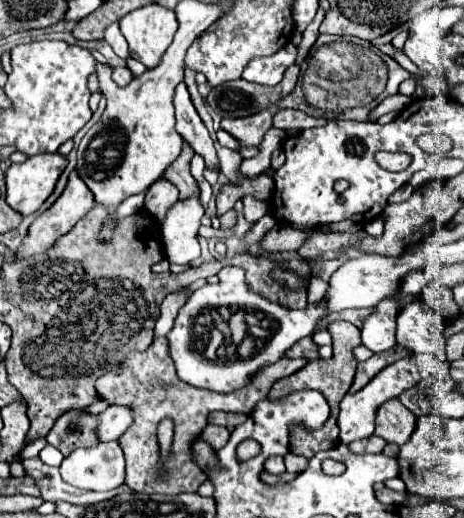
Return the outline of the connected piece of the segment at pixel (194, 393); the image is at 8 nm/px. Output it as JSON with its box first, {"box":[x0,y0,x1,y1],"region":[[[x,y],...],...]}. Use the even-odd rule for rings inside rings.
{"box":[95,336,307,494],"region":[[[153,336],[153,342],[149,344],[147,350],[129,352],[111,372],[107,372],[105,376],[101,376],[101,380],[95,382],[95,390],[103,400],[107,400],[111,406],[117,406],[117,404],[127,406],[133,412],[131,426],[119,436],[119,444],[127,460],[125,484],[133,492],[145,492],[145,494],[197,492],[197,488],[205,482],[205,474],[191,458],[191,446],[193,446],[193,440],[201,434],[201,430],[207,424],[207,412],[225,410],[225,412],[249,414],[255,408],[255,404],[269,394],[273,382],[295,374],[305,364],[307,364],[305,358],[303,360],[281,358],[277,364],[265,366],[257,374],[257,380],[249,384],[249,388],[243,388],[241,392],[231,392],[229,396],[219,396],[217,392],[205,392],[205,390],[197,390],[197,388],[189,388],[187,384],[181,384],[181,380],[175,374],[165,338]],[[163,418],[169,418],[175,424],[171,454],[165,460],[161,460],[159,442],[157,442],[157,426]],[[157,468],[165,468],[167,474],[159,476]]]}

